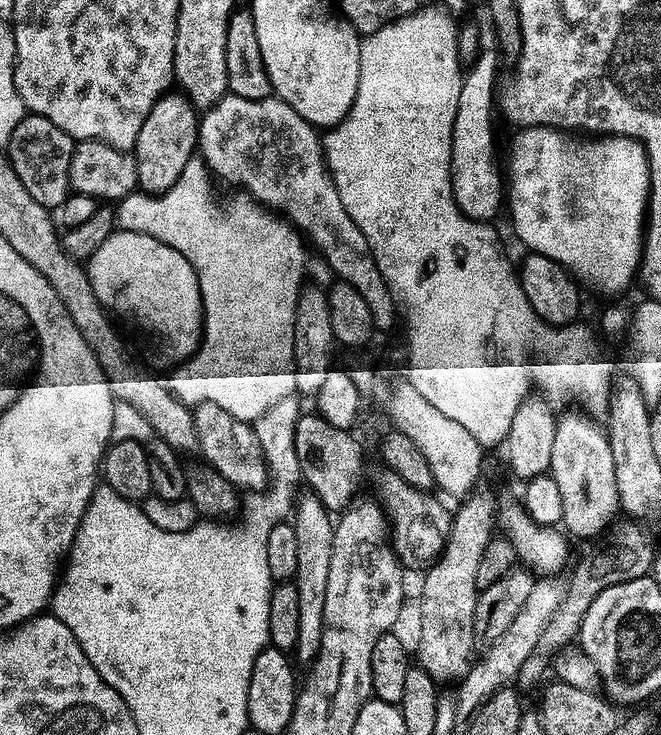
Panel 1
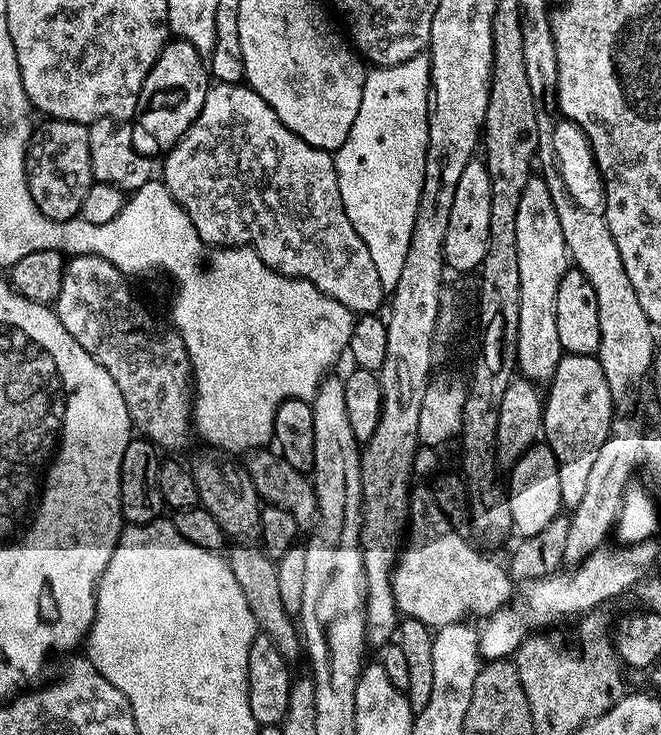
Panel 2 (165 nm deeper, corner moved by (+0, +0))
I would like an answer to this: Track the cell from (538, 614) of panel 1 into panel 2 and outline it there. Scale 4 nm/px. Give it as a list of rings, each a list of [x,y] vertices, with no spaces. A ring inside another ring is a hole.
[[[630,417],[613,419],[612,430],[608,433],[606,442],[602,442],[602,450],[598,450],[598,459],[591,468],[586,485],[586,494],[578,506],[571,509],[569,520],[570,535],[566,538],[565,561],[579,562],[601,547],[607,536],[613,535],[616,522],[623,506],[623,492],[627,484],[634,479],[635,468],[640,464],[642,446],[644,445],[645,429]]]

